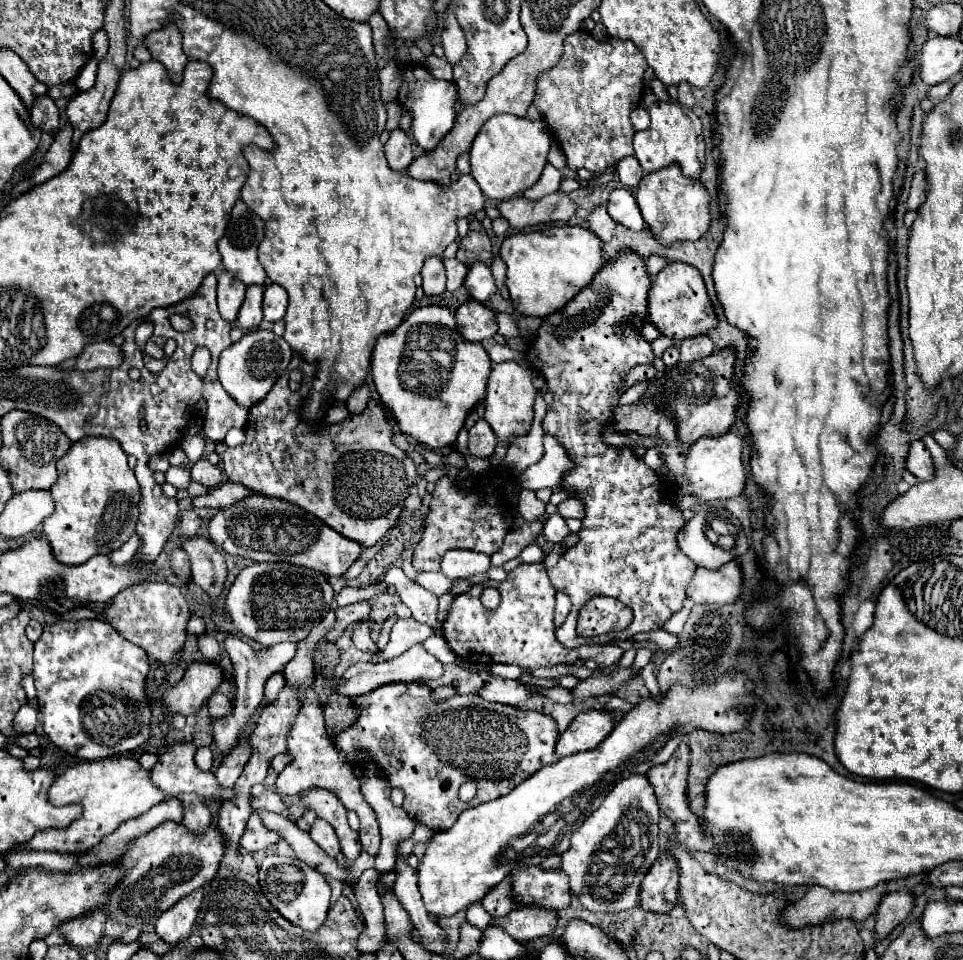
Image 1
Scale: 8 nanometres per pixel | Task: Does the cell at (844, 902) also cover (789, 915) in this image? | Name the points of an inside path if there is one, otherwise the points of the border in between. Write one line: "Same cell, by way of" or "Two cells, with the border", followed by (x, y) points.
Same cell, by way of (816, 910)

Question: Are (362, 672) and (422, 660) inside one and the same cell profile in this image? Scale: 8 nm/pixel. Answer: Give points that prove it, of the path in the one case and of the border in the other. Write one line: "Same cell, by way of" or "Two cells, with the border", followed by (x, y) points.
Same cell, by way of (370, 678)

